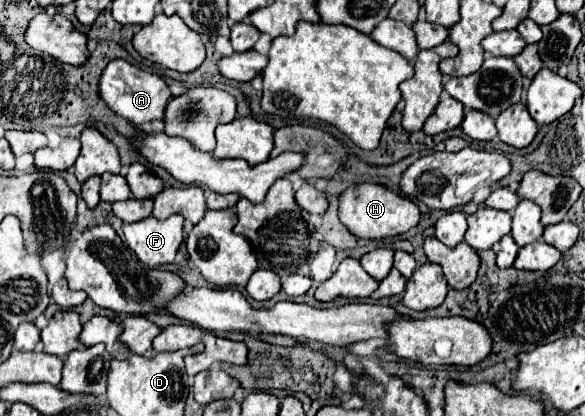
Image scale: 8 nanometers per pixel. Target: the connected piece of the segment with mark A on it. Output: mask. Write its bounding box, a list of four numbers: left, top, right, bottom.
[99,59,171,127]

